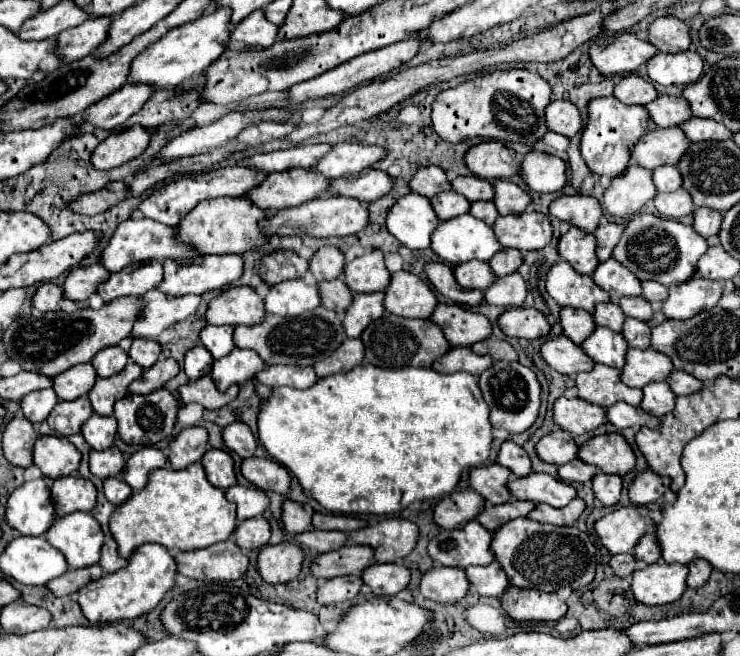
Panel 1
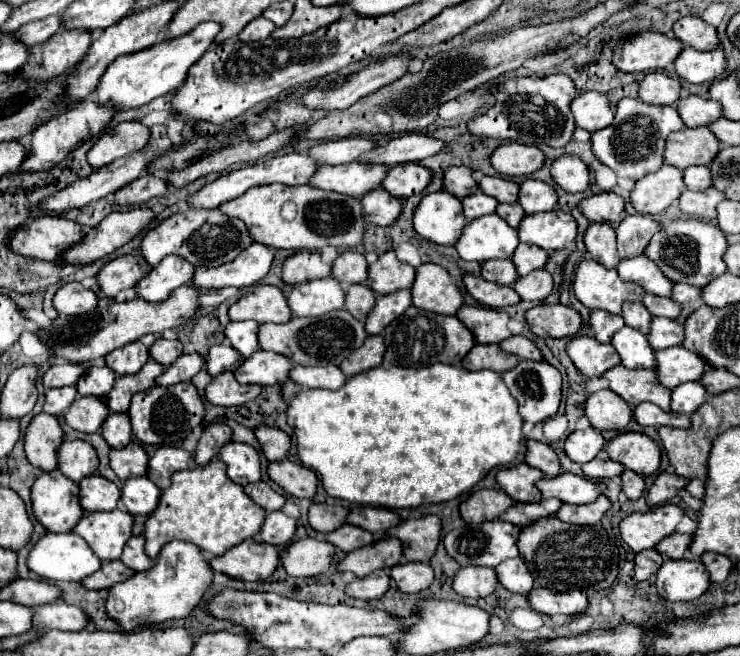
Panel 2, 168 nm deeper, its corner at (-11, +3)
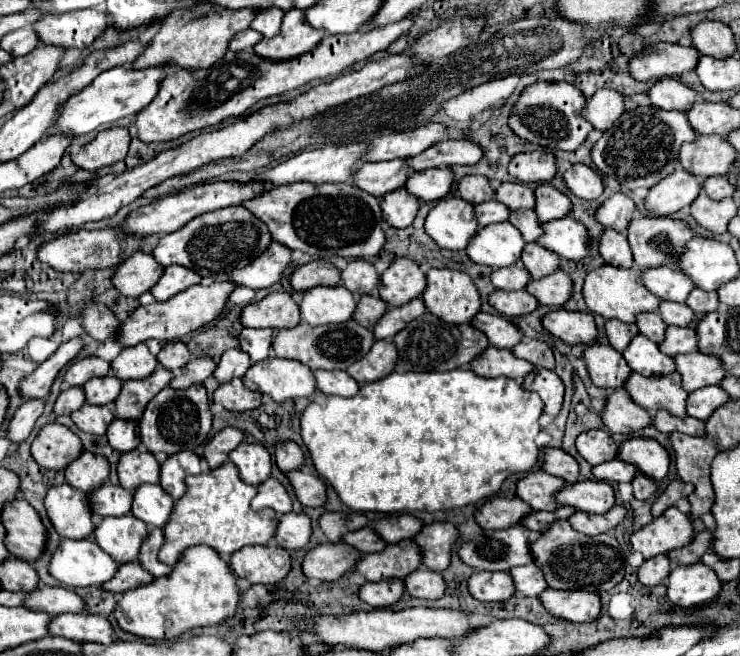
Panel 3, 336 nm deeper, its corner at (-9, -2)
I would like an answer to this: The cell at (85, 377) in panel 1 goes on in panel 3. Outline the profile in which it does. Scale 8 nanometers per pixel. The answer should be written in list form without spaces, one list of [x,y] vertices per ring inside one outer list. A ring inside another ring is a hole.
[[[113,375],[97,377],[93,381],[87,381],[83,385],[83,389],[85,389],[85,395],[87,395],[87,403],[107,405],[107,403],[113,403],[119,397],[121,381],[117,377],[113,377]]]

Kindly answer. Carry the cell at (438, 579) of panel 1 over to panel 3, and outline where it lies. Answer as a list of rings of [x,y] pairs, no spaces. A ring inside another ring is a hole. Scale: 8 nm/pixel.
[[[477,571],[469,577],[469,593],[479,601],[507,601],[515,589],[507,572]]]

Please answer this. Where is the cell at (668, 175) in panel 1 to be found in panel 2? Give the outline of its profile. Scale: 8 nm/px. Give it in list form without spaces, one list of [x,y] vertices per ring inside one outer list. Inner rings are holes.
[[[689,166],[683,170],[687,190],[707,190],[711,186],[711,172],[707,166]]]

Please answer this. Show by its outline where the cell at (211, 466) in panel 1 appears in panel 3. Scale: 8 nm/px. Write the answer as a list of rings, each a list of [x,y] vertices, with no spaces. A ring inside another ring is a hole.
[[[241,443],[229,453],[229,461],[239,467],[241,479],[249,485],[261,485],[271,477],[271,453],[261,443]]]

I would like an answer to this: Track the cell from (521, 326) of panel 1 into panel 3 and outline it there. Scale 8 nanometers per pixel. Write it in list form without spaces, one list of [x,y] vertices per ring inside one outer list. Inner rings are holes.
[[[551,311],[543,317],[543,327],[569,345],[587,345],[597,339],[597,325],[591,313],[581,311]]]

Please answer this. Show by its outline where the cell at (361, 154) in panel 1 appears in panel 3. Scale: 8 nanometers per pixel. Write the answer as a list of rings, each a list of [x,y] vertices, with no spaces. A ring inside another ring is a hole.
[[[441,141],[429,147],[425,153],[417,157],[409,157],[409,167],[415,171],[431,169],[431,167],[447,167],[447,165],[475,165],[483,157],[481,145],[473,141]]]

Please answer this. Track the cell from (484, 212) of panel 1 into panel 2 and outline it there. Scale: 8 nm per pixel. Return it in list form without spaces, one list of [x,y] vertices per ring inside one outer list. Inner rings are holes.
[[[515,202],[515,204],[499,204],[495,212],[497,212],[509,226],[513,226],[513,228],[517,228],[519,222],[521,222],[521,218],[525,216],[523,208],[521,208],[517,202]]]

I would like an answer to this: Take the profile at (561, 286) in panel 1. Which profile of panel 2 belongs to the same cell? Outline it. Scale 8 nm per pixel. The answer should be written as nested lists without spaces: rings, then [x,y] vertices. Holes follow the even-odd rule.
[[[583,260],[577,266],[573,290],[579,302],[597,302],[583,304],[591,310],[605,308],[611,314],[621,314],[623,302],[641,302],[643,288],[633,282],[623,282],[615,270],[607,270],[595,260]],[[599,302],[607,302],[607,306],[599,306]]]

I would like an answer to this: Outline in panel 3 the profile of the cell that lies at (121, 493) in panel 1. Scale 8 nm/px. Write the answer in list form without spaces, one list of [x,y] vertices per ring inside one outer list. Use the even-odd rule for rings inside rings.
[[[141,485],[133,493],[131,513],[149,527],[163,527],[173,511],[173,503],[173,497],[169,497],[161,485]]]

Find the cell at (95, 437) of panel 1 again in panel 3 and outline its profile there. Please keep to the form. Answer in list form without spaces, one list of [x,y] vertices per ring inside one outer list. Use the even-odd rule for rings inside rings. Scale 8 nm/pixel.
[[[113,419],[107,429],[107,439],[109,439],[109,445],[119,453],[133,451],[141,443],[137,423],[129,419]]]

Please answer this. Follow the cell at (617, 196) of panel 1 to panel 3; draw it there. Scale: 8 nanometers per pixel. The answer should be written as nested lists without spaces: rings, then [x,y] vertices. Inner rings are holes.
[[[677,167],[669,177],[651,187],[645,207],[653,215],[673,215],[675,211],[691,205],[701,193],[703,181],[689,171]]]

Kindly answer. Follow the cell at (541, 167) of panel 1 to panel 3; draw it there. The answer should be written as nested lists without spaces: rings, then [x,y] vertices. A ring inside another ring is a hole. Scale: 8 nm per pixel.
[[[571,165],[571,169],[563,173],[563,179],[567,187],[581,199],[597,199],[605,189],[601,175],[589,165]]]

